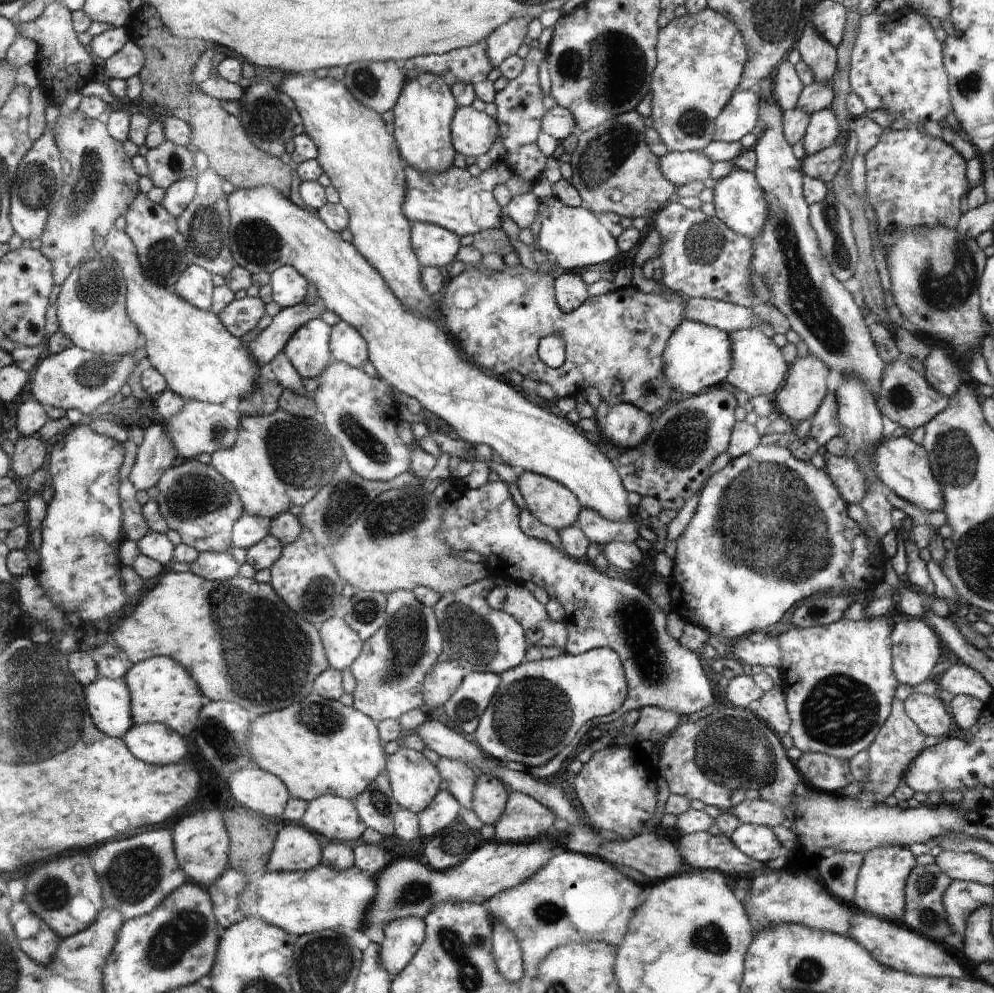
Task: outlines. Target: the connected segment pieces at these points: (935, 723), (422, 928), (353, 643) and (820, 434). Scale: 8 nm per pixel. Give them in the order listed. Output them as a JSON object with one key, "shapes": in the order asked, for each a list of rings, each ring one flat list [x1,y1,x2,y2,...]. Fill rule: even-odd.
{"shapes":[[[917,690,910,694,903,702,907,715,918,725,919,729,928,736,936,738,948,734,952,726,952,716,946,706,933,696,918,693]],[[408,916,384,924,384,940,380,944,384,968,392,976,399,975,426,942,427,924,422,918]],[[343,618,326,619,319,629,330,666,337,671,348,668,362,650,363,640]],[[827,392,822,406,812,416,810,438,818,446,826,446,834,436,841,434,841,424,838,418,838,403,836,402,836,393]]]}

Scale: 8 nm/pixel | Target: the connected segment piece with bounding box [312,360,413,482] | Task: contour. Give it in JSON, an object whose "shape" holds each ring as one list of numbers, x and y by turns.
{"shape":[[333,360,328,364,328,368,319,376,320,386,312,395,319,412,324,414,324,426,332,436,343,447,343,458,348,461,350,468,367,481,386,482,400,476,410,468,410,454,412,454,413,444,404,444,398,436,396,422,388,418,382,410,388,408,388,402,394,402,392,394,388,396,386,384,380,382,380,378,372,378,360,368,354,368,350,364]]}

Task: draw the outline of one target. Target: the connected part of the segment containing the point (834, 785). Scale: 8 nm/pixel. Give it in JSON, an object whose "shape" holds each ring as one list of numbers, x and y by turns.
{"shape":[[816,752,802,753,796,761,796,768,804,774,809,787,819,792,840,794,853,781,849,760,836,756]]}

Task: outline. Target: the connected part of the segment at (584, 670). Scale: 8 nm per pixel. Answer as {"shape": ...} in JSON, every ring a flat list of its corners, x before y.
{"shape":[[604,647,590,649,589,651,583,652,579,655,573,655,566,652,553,658,546,658,531,662,525,661,524,664,519,664,518,667,513,668,510,671,503,672,501,676,503,679,500,680,500,684,498,684,498,690,494,693,490,706,486,711,484,711,482,718,479,720,478,730,474,732,474,743,483,750,486,756,500,764,505,764,507,762,520,762,520,764,524,764,527,769,539,767,550,762,551,759,554,759,560,751,563,751,564,748,572,742,572,738,578,734,580,727,582,727,583,724,586,724,588,721,595,721,599,717,610,715,611,712,620,709,630,694,627,676,624,672,623,663,619,658,619,654,614,652,611,648]]}

